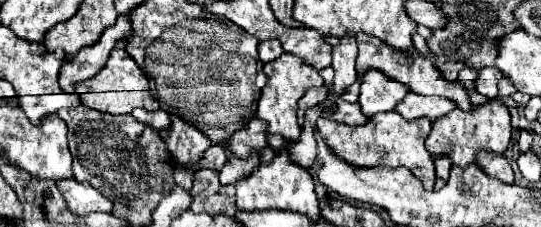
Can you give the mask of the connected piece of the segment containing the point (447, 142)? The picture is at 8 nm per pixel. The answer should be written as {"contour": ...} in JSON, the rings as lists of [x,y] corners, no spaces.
{"contour":[[[489,100],[483,106],[475,106],[471,112],[455,108],[453,114],[435,120],[427,136],[427,150],[433,156],[449,156],[455,166],[469,166],[469,164],[477,164],[477,154],[481,150],[493,154],[505,154],[509,142],[511,142],[509,110],[503,102]]]}

